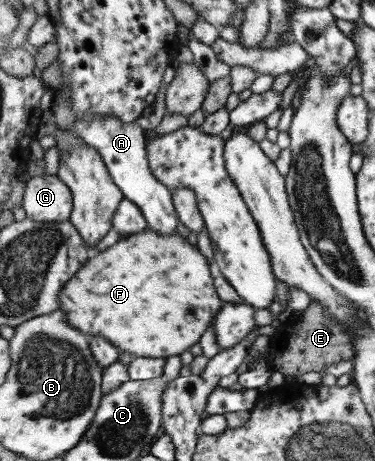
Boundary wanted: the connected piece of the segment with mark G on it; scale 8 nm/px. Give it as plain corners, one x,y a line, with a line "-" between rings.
45,173
26,180
22,207
33,221
63,222
72,217
74,196
59,176

